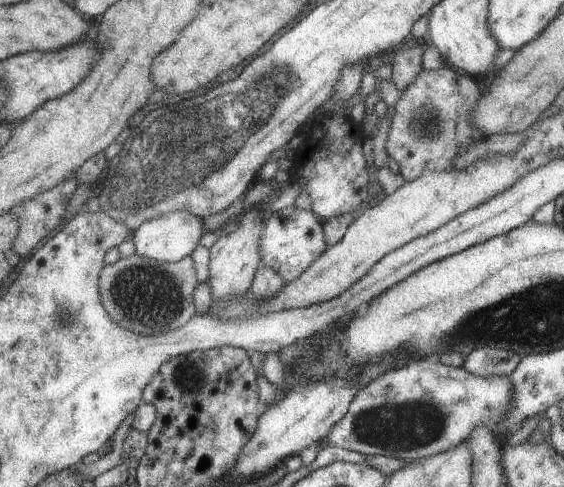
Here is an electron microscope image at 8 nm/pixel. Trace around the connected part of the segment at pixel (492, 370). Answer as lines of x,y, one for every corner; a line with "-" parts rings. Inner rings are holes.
475,347
467,356
461,368
483,378
509,375
520,361
519,355
497,347

